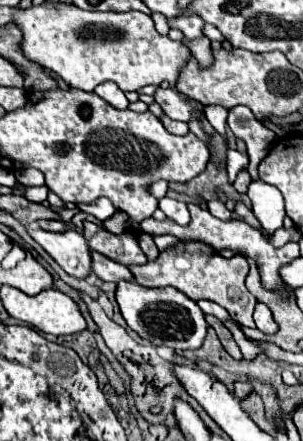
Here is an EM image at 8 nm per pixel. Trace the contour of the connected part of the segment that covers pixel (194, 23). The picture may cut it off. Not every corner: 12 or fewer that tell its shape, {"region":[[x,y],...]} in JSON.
{"region":[[179,16],[169,26],[189,40],[203,36],[199,16]]}

